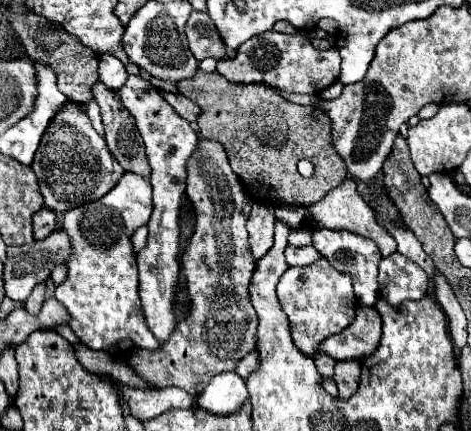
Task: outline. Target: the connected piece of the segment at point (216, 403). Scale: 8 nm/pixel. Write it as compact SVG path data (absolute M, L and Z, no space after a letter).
M235 371L215 375L197 398L197 405L213 415L229 415L243 407L249 393Z

